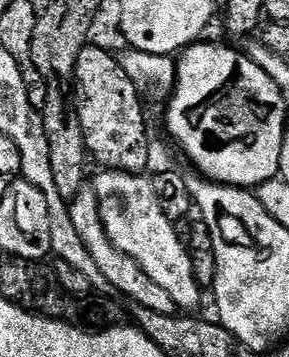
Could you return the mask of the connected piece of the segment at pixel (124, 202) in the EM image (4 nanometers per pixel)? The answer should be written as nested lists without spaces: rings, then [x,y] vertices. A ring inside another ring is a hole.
[[[101,171],[98,174],[98,177],[93,182],[91,181],[91,188],[97,194],[97,207],[101,210],[101,226],[105,228],[105,233],[111,239],[111,243],[119,247],[119,251],[135,259],[139,267],[143,267],[143,271],[147,271],[147,275],[151,275],[151,279],[155,279],[155,283],[159,283],[159,287],[163,287],[163,291],[167,291],[167,295],[175,299],[178,310],[193,311],[193,308],[201,301],[203,289],[193,278],[186,242],[179,239],[179,235],[173,229],[173,222],[167,219],[167,215],[159,211],[159,199],[155,199],[155,187],[152,180],[148,176],[136,173]]]

